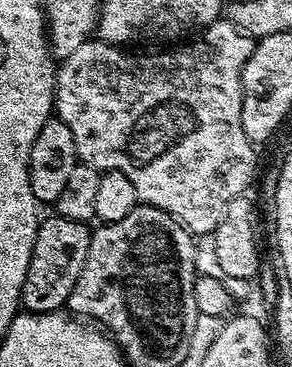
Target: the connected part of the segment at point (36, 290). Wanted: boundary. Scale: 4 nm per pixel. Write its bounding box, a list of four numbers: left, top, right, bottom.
[21,216,92,314]

